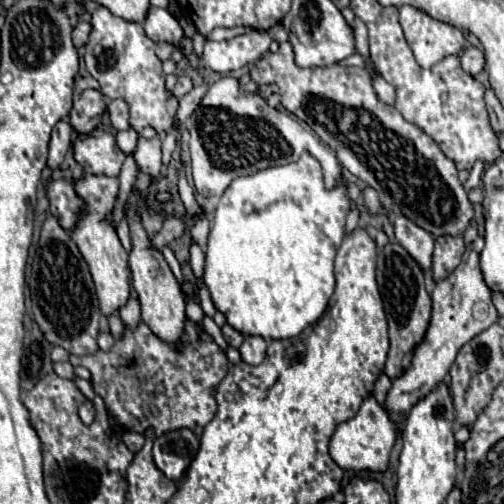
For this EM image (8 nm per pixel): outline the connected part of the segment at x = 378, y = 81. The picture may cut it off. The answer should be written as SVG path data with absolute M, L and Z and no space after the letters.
M374 78L374 90L384 104L394 106L394 88L384 78Z

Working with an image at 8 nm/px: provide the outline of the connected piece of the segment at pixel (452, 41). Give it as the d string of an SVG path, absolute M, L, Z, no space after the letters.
M414 6L400 8L400 24L406 42L422 68L430 68L450 54L460 54L466 46L466 38L458 28L434 20Z

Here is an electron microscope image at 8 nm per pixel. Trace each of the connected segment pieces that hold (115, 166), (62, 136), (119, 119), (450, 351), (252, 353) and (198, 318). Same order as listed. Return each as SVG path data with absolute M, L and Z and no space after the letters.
M96 128L90 134L80 134L76 138L74 158L86 174L118 176L126 154L116 146L114 134Z
M60 120L54 130L52 130L52 138L50 138L50 156L48 156L48 166L54 170L60 166L60 162L64 160L72 140L70 140L70 134L72 134L72 126L66 122L66 120Z
M110 100L108 102L108 116L110 116L110 124L116 130L128 130L128 104L124 104L124 100Z
M478 236L474 242L470 242L466 246L460 266L452 274L448 274L448 278L436 282L436 286L432 290L432 316L430 316L428 330L426 330L422 342L414 350L410 368L404 370L402 376L392 380L392 386L382 404L382 408L388 412L388 416L394 424L406 420L412 404L416 404L416 400L424 398L440 380L444 380L448 376L448 370L450 370L458 350L468 340L472 340L476 334L480 334L490 324L498 322L498 312L492 304L490 288L484 282L480 262L478 262L482 248L484 248L484 238Z
M248 336L244 338L244 344L238 348L242 360L250 366L258 366L266 356L266 342L260 336Z
M190 300L190 302L186 304L186 316L188 316L190 322L194 322L196 326L200 326L200 324L202 324L202 318L204 318L204 312L202 312L200 304L196 304L194 300Z

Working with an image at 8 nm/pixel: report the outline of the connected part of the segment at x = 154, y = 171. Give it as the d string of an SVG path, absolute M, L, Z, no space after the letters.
M140 138L138 140L138 148L136 148L136 162L142 168L142 172L150 174L150 176L158 176L160 168L162 168L162 150L160 150L162 142L160 138Z

